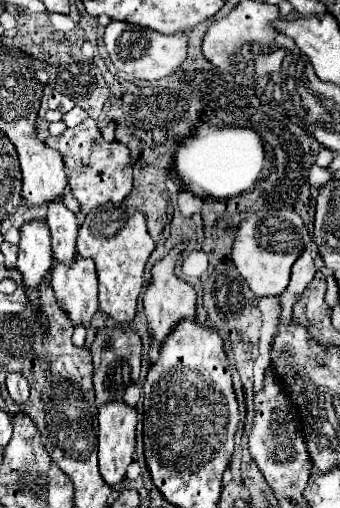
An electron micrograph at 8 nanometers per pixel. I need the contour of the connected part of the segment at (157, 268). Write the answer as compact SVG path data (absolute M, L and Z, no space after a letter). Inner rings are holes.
M180 244L180 248L172 248L172 252L156 262L150 270L152 280L144 292L144 312L148 316L150 334L158 340L158 344L164 342L164 338L170 334L170 330L182 320L182 318L194 318L196 316L196 290L192 284L184 282L176 276L176 260L186 250L186 244Z

